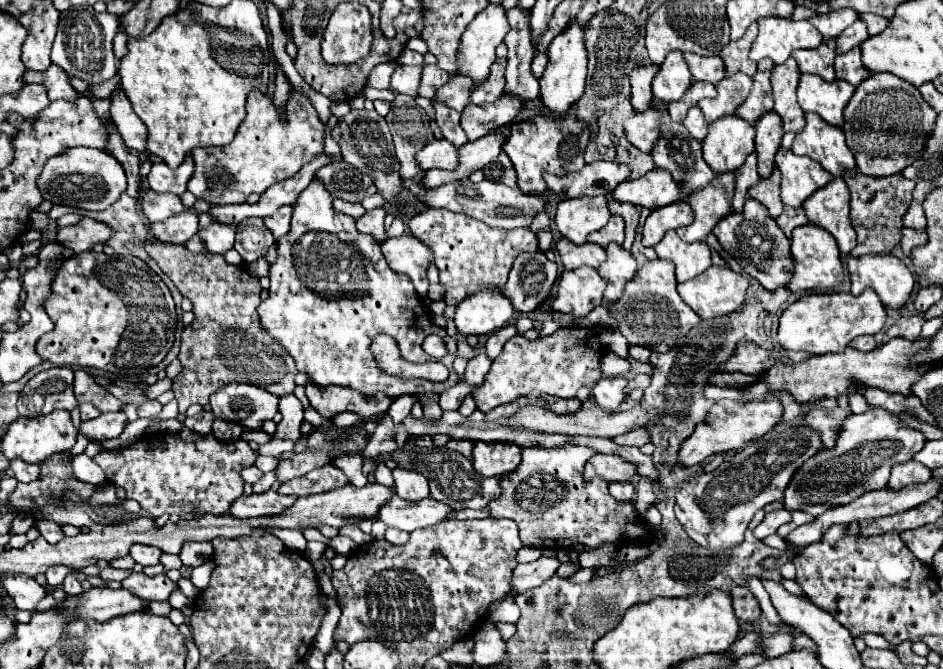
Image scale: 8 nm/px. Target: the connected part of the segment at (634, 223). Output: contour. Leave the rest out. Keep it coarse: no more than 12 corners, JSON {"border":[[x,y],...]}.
{"border":[[608,195],[610,213],[626,221],[622,247],[630,251],[640,217],[638,207],[614,201]]}

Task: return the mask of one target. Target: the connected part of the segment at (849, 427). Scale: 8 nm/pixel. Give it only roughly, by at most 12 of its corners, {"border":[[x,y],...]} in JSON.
{"border":[[884,409],[844,421],[796,471],[788,511],[822,515],[888,485],[924,447]]}

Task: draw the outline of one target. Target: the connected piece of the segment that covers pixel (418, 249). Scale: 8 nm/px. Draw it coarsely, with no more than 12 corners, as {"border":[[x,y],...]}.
{"border":[[412,235],[380,245],[388,265],[412,279],[418,295],[428,291],[432,251]]}

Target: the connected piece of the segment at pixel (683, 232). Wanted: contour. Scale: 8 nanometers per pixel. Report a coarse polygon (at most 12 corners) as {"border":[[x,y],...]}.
{"border":[[734,173],[692,193],[694,223],[676,229],[688,243],[704,241],[732,211]]}

